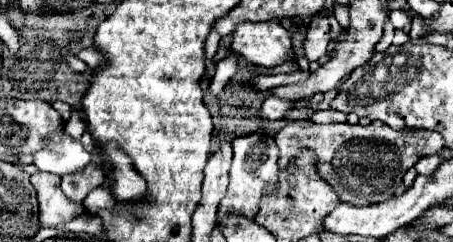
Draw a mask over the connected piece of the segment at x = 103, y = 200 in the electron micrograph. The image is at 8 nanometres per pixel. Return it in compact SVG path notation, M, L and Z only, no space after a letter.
M99 186L99 188L95 188L95 190L91 190L87 194L83 204L85 204L87 212L97 214L101 208L115 208L115 198L113 198L113 194L107 188Z

